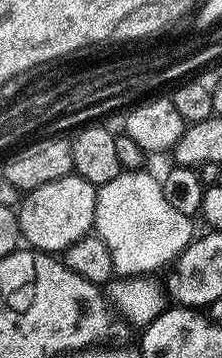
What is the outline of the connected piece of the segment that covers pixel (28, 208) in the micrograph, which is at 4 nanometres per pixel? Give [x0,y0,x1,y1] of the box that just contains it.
[16,174,97,253]

